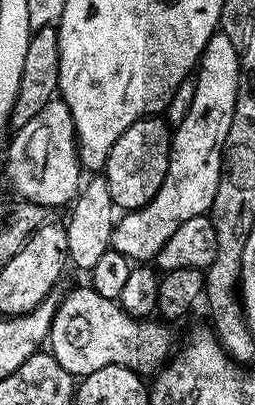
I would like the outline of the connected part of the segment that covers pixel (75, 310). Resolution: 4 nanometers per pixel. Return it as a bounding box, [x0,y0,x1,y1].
[48,286,175,378]

